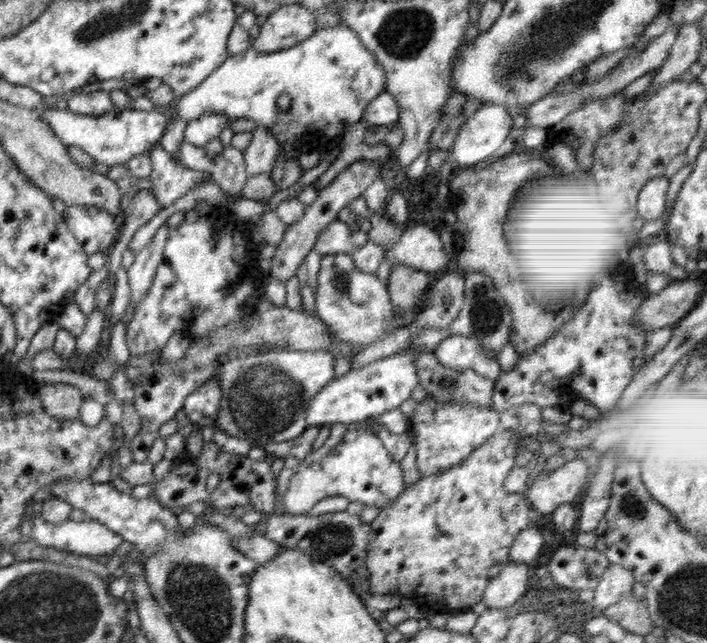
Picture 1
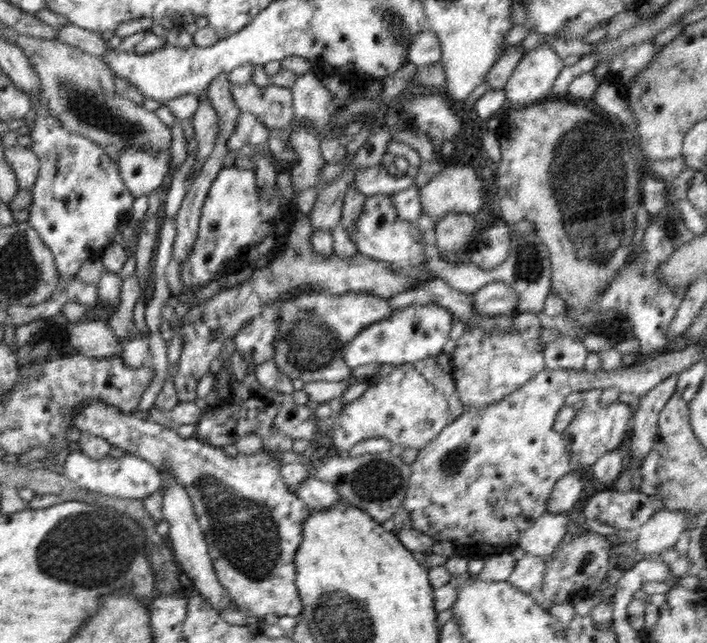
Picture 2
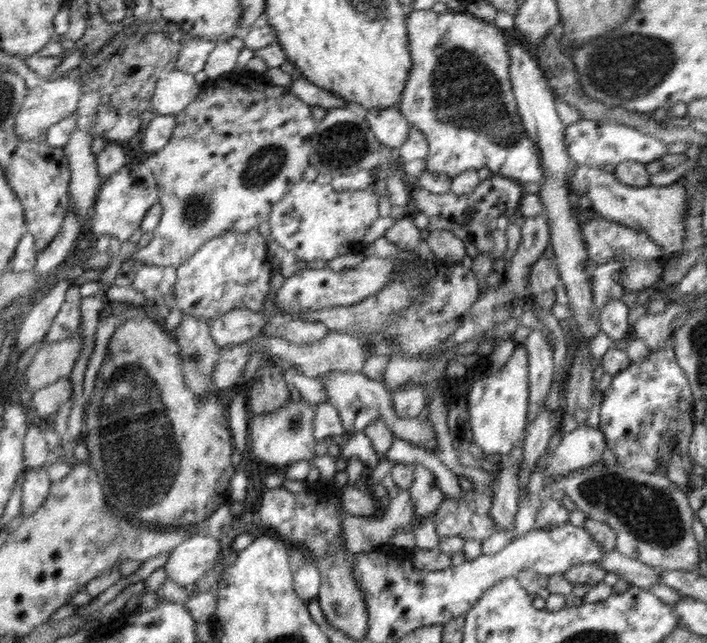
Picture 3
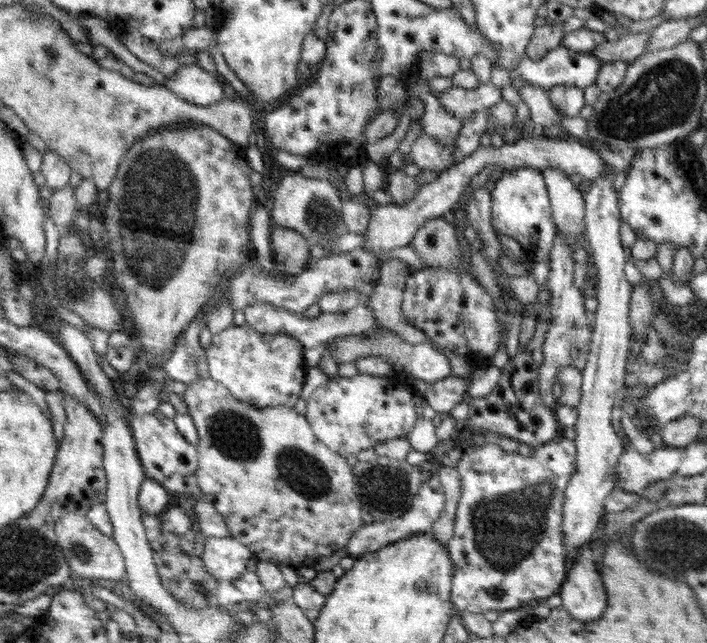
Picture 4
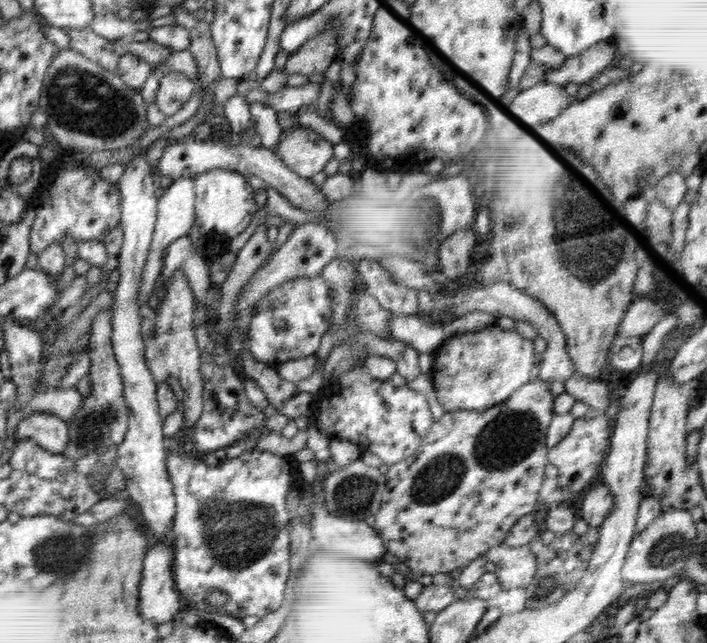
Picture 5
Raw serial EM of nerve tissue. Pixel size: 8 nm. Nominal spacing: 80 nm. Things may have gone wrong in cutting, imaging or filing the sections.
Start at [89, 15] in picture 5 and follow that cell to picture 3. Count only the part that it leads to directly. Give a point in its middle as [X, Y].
[702, 619]

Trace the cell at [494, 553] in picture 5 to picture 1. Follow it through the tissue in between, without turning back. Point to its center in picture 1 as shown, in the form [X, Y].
[509, 584]

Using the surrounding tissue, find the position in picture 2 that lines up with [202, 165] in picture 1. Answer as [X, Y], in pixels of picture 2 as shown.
[248, 106]

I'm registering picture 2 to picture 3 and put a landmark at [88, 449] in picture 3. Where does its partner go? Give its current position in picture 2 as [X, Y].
[639, 186]

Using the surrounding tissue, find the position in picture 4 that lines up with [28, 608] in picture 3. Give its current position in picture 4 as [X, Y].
[36, 51]

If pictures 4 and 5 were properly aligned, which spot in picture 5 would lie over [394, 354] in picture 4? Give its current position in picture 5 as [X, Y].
[345, 360]

